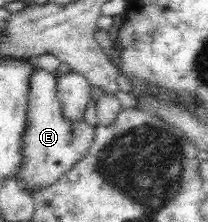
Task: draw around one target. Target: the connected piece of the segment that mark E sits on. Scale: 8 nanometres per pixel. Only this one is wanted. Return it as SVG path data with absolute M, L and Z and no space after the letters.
M36 67L29 76L29 89L27 125L22 145L24 162L18 180L31 192L35 187L55 182L59 175L71 168L71 165L75 165L75 162L79 162L93 144L95 128L86 125L76 126L63 119L55 74Z

